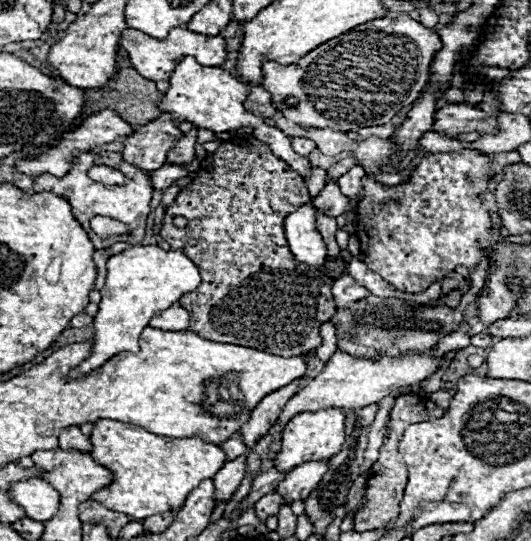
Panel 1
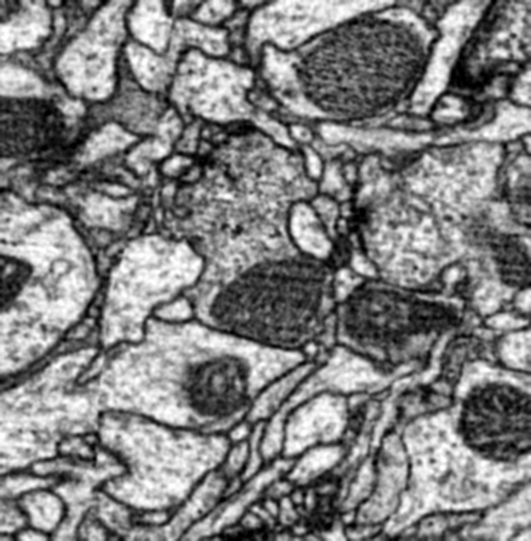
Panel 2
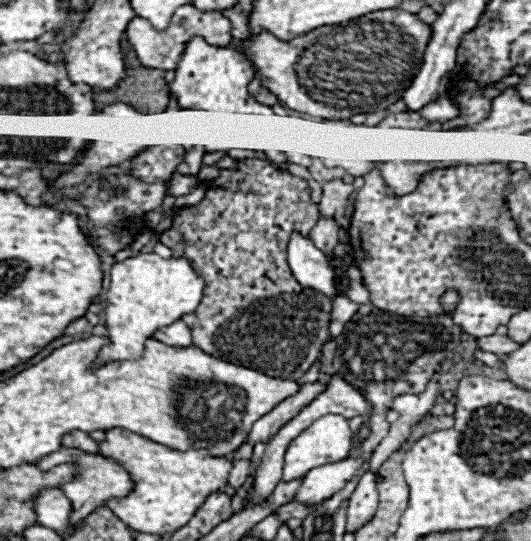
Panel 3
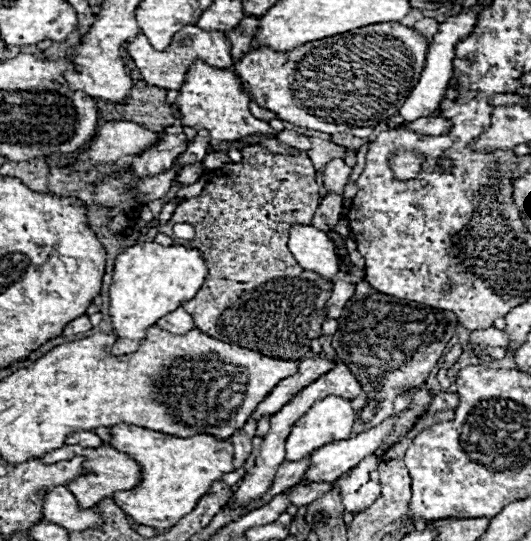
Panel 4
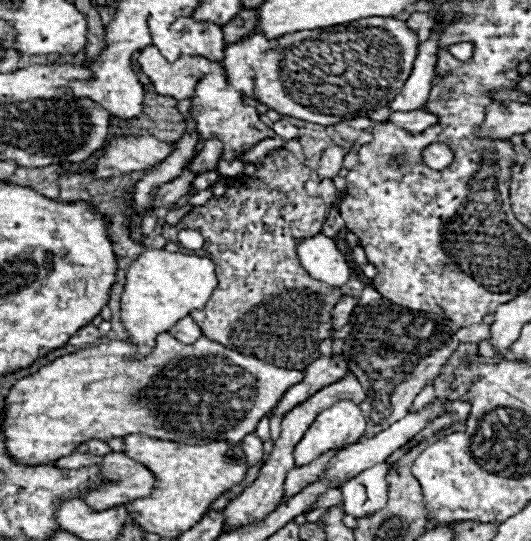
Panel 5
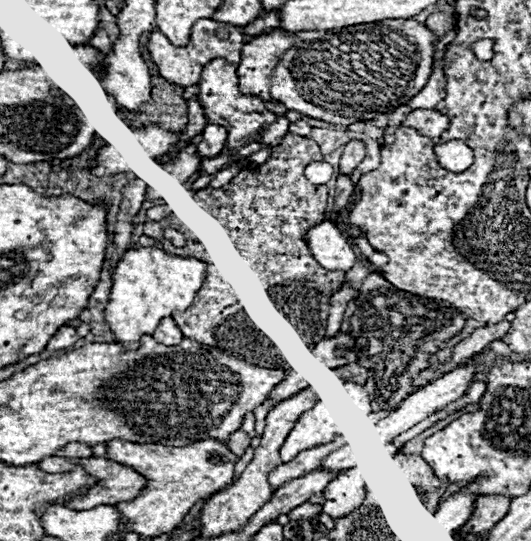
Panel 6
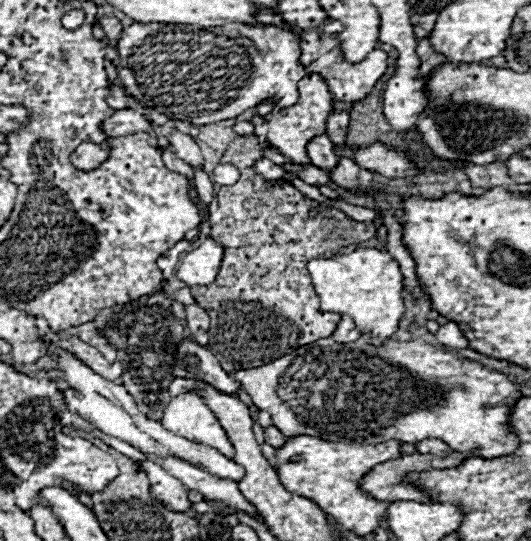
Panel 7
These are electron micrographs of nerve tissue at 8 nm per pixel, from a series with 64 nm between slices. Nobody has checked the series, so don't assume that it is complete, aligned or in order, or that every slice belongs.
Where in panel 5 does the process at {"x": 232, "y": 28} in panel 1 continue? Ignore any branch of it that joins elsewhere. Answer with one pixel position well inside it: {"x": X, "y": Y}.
{"x": 246, "y": 21}

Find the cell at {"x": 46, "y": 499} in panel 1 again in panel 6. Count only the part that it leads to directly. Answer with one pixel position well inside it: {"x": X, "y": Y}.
{"x": 88, "y": 529}

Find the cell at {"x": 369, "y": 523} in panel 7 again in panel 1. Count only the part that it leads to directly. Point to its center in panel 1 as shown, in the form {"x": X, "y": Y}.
{"x": 152, "y": 475}

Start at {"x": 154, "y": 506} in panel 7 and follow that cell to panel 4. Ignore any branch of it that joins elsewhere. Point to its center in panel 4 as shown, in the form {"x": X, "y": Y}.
{"x": 390, "y": 512}

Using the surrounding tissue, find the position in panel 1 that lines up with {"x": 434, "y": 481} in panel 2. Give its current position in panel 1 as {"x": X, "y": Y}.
{"x": 433, "y": 491}

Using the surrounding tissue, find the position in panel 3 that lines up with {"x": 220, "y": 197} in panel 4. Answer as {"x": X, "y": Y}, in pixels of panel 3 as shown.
{"x": 220, "y": 208}

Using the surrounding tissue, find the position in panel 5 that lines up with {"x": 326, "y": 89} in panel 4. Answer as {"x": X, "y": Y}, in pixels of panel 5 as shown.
{"x": 318, "y": 81}

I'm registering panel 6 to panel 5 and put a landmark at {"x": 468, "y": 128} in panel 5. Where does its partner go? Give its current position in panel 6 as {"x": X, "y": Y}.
{"x": 487, "y": 128}

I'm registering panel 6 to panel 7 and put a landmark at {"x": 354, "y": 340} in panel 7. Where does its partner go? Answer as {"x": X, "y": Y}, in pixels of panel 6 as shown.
{"x": 159, "y": 343}

